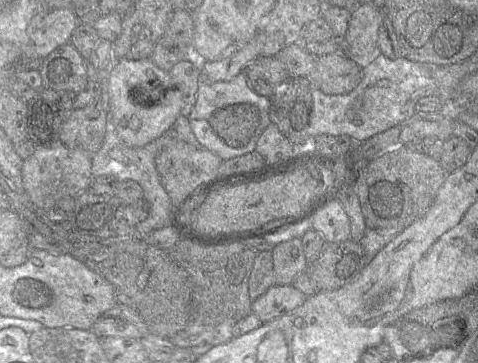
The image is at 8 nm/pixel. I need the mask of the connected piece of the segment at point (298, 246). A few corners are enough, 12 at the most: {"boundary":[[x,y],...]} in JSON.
{"boundary":[[301,238],[271,252],[275,284],[289,285],[308,262]]}

